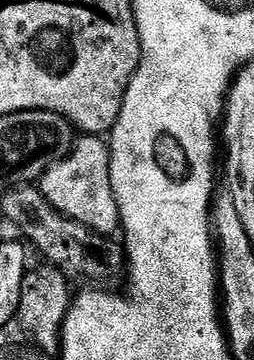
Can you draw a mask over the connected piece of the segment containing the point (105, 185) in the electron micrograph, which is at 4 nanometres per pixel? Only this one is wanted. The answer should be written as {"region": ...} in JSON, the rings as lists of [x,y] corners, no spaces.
{"region":[[[77,137],[72,151],[62,161],[50,166],[38,179],[40,191],[44,193],[49,204],[67,218],[78,220],[78,224],[96,231],[101,236],[112,236],[115,230],[117,233],[121,229],[121,225],[120,209],[110,176],[111,163],[110,146],[103,137]]]}

